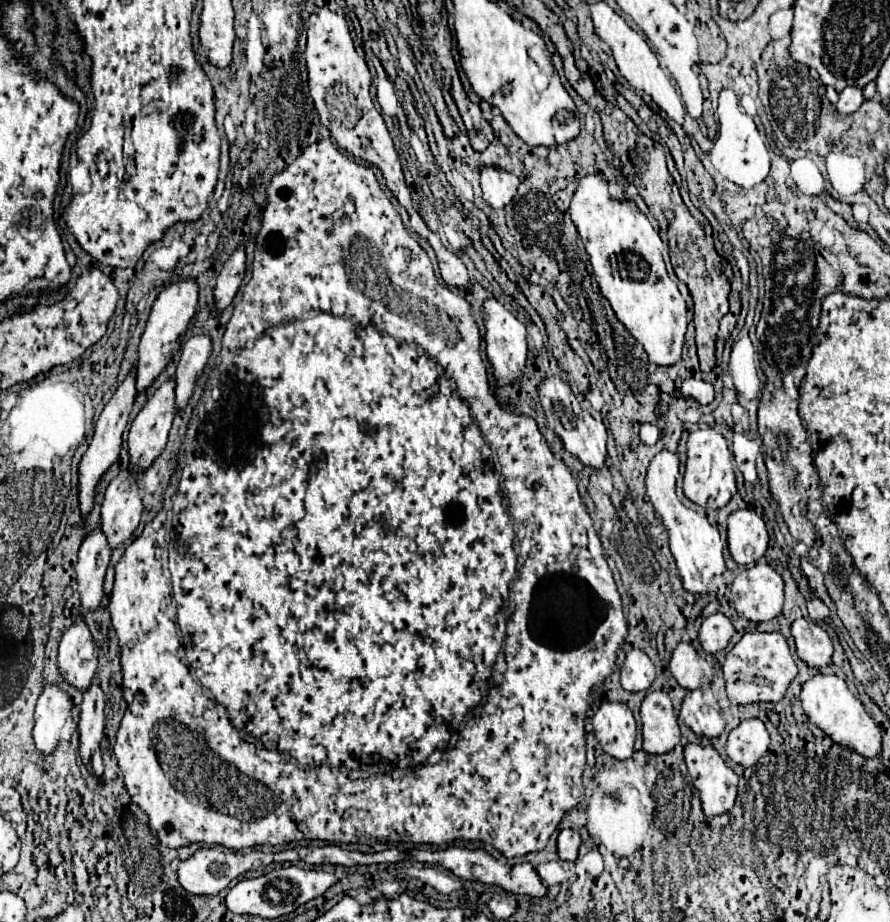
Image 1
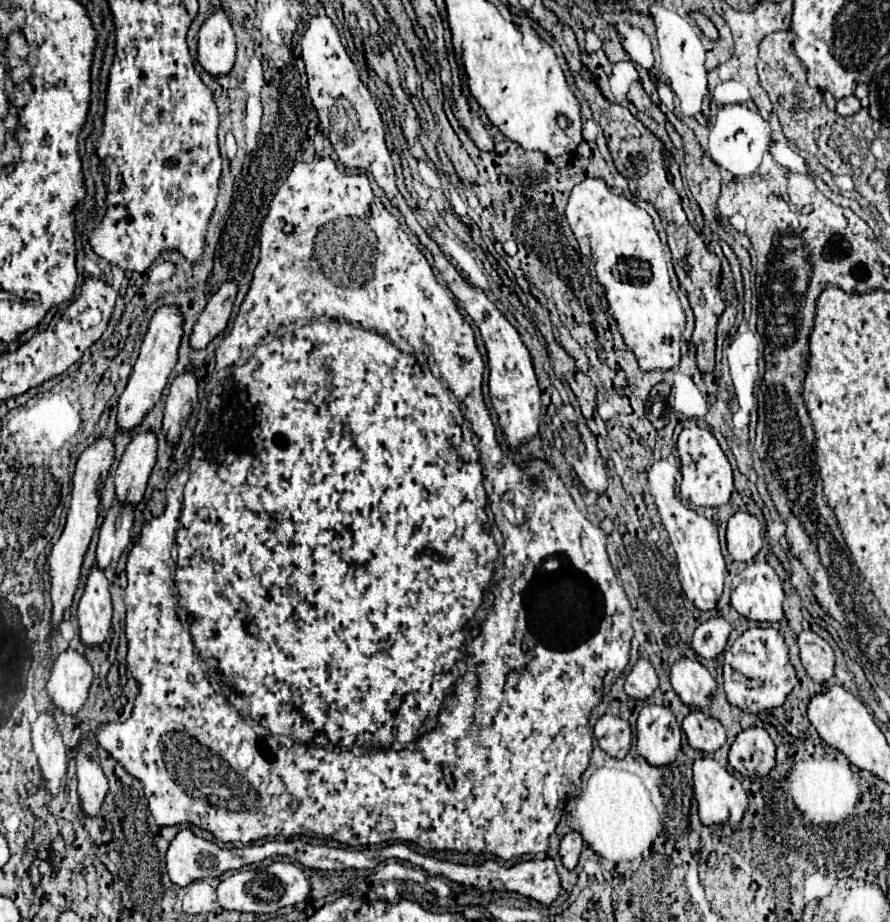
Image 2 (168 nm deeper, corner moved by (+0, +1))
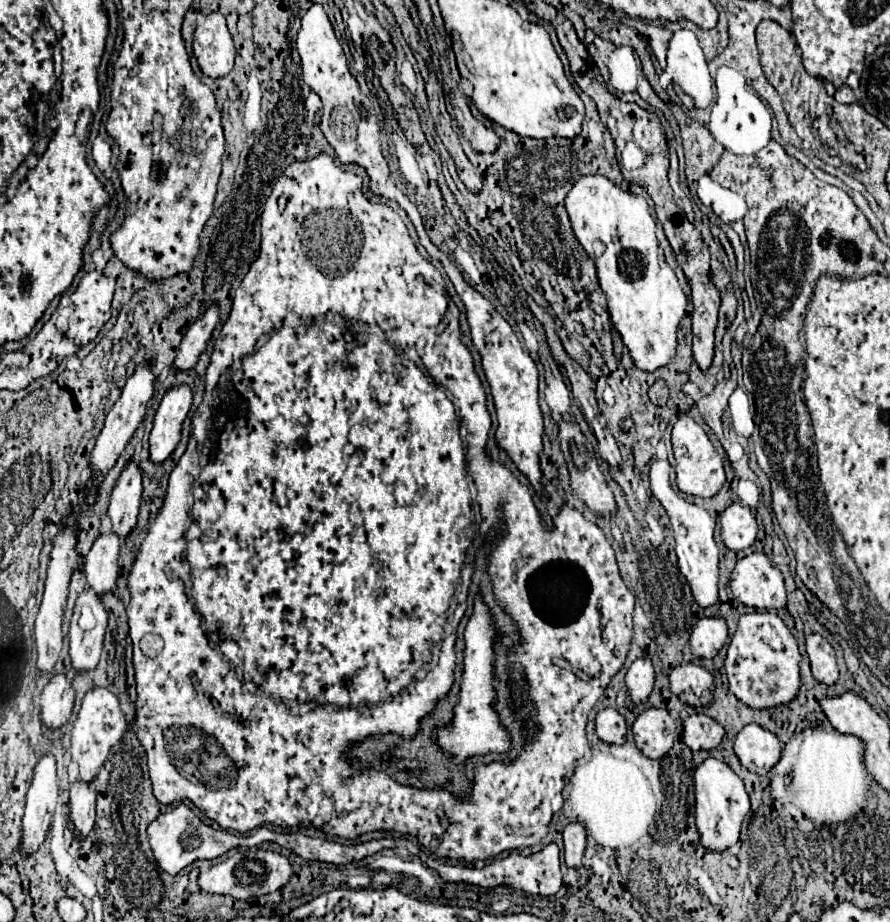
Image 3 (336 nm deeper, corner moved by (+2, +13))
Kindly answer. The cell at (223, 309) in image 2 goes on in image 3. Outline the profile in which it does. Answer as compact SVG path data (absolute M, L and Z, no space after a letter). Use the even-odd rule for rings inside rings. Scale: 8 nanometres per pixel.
M211 306L195 324L189 326L189 330L185 332L183 342L179 346L175 364L173 364L173 368L177 372L187 372L197 364L201 352L207 348L207 344L211 340L211 332L217 326L217 322L219 322L219 310L217 310L217 306Z

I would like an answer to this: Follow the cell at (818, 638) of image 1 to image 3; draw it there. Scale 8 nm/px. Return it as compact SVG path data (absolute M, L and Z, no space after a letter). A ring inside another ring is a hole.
M819 634L807 636L807 654L811 660L811 670L817 682L833 686L839 678L839 668L835 662L833 646Z

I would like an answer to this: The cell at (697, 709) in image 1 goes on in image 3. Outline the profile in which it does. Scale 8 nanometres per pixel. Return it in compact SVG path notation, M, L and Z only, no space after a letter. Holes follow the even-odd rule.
M691 714L685 718L683 722L685 730L683 730L683 742L693 750L715 750L723 736L725 730L721 724L717 724L713 718L705 716L705 714Z

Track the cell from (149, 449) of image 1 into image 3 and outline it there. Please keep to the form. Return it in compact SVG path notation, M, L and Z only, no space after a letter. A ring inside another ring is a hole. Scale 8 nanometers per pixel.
M131 460L111 492L111 504L107 512L113 524L111 532L117 534L121 540L127 538L129 532L137 526L141 492L141 468L135 460Z

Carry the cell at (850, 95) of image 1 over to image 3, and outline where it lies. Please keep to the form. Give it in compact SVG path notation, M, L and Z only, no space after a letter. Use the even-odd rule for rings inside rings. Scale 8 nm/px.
M843 84L843 86L835 92L835 100L841 102L841 104L853 104L857 98L855 98L853 90L851 90L847 84Z

